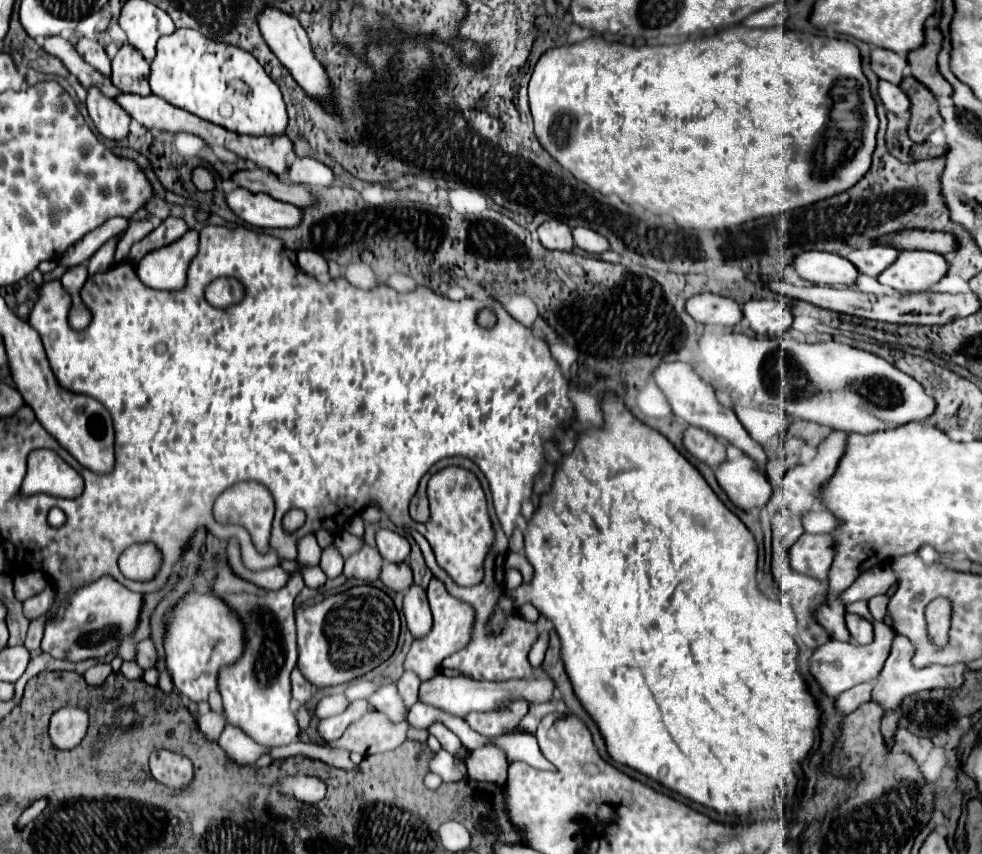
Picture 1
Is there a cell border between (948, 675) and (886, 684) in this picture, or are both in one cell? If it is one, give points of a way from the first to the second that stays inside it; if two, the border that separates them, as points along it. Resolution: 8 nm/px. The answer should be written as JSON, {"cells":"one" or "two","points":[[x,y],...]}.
{"cells":"one","points":[[945,672]]}

